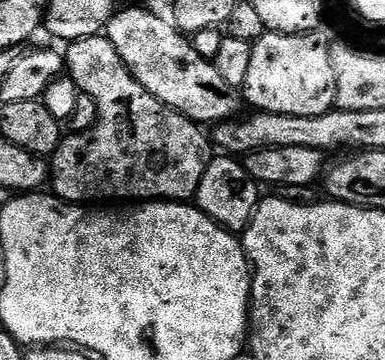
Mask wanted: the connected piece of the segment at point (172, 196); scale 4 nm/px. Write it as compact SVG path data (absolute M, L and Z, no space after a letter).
M97 34L69 43L64 50L65 73L78 85L81 93L96 100L98 119L88 132L71 133L49 155L49 185L53 193L71 204L145 204L147 202L189 203L198 193L198 185L212 157L212 142L201 125L165 106L132 76L112 48L110 39Z

